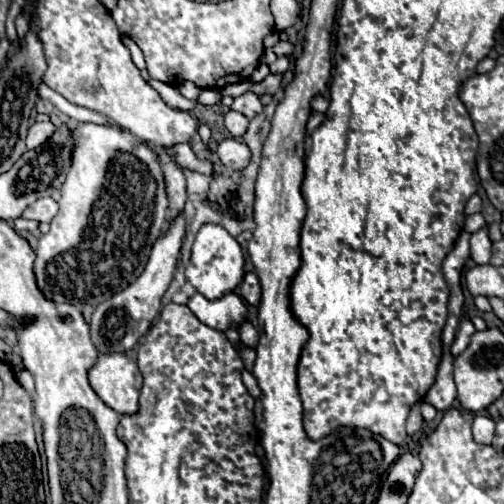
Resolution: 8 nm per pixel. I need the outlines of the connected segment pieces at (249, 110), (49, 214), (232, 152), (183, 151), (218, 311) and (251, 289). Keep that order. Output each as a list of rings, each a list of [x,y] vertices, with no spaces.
[[[245,93],[245,95],[241,95],[241,97],[237,97],[237,99],[233,101],[231,109],[243,113],[247,119],[253,119],[255,115],[259,115],[259,113],[263,111],[263,105],[261,105],[261,101],[259,101],[257,95]]]
[[[43,197],[43,199],[37,199],[35,203],[31,203],[31,205],[21,213],[21,217],[23,217],[23,219],[35,219],[35,221],[45,221],[45,223],[49,223],[55,213],[57,213],[57,201],[51,199],[51,197]]]
[[[237,139],[221,141],[219,147],[217,147],[217,155],[219,155],[221,163],[227,169],[233,169],[233,171],[245,169],[249,165],[249,159],[251,159],[249,147],[243,141],[237,141]]]
[[[181,143],[177,147],[171,147],[169,153],[177,159],[177,163],[183,167],[183,169],[189,169],[189,171],[197,171],[197,173],[205,173],[205,175],[213,175],[213,163],[211,161],[203,161],[199,159],[191,147],[187,143]]]
[[[195,293],[187,307],[195,313],[195,317],[217,329],[217,331],[227,331],[227,329],[239,329],[241,323],[247,321],[247,305],[235,295],[235,293],[227,293],[225,297],[217,299],[217,301],[209,301],[203,295]]]
[[[247,273],[243,283],[241,283],[241,295],[243,299],[249,303],[249,305],[259,305],[259,299],[261,299],[261,285],[259,285],[259,279],[255,273]]]

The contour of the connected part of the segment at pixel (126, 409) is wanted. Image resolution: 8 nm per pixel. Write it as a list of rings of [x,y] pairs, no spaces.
[[[99,355],[89,383],[99,399],[121,415],[139,411],[139,391],[143,385],[141,371],[127,355]]]

